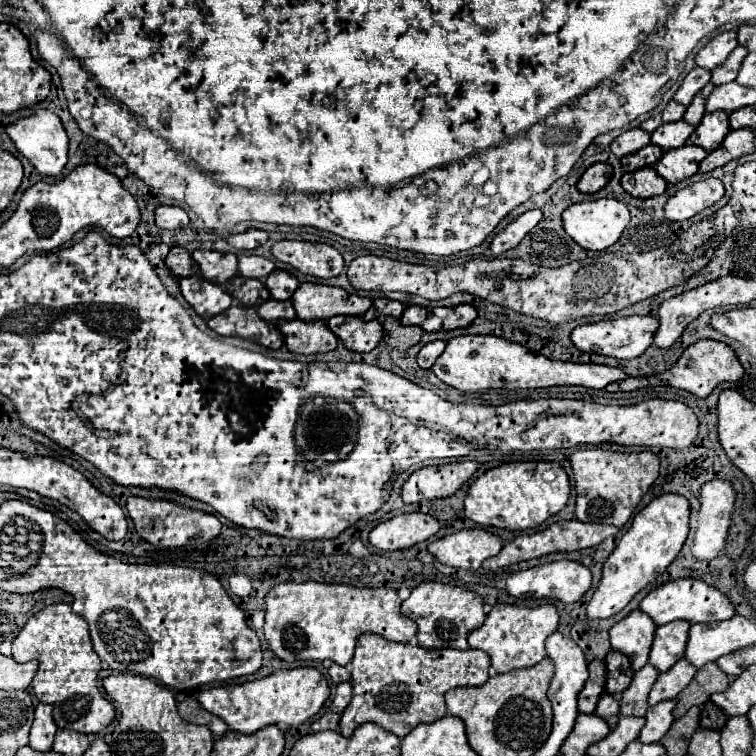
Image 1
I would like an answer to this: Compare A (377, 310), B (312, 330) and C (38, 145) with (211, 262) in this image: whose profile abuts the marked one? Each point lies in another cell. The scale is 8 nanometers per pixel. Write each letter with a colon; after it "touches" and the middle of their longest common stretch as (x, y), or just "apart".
A: apart
B: apart
C: apart

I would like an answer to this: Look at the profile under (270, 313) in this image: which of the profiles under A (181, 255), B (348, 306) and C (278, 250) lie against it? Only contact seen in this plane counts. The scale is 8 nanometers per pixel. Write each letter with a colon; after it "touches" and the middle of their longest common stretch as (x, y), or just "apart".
A: apart
B: touches (293, 307)
C: apart

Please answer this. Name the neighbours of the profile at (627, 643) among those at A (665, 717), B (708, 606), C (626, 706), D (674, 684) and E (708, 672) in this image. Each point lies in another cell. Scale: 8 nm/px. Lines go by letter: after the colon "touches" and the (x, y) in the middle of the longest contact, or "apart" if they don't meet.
A: apart
B: touches (649, 616)
C: touches (642, 667)
D: apart
E: apart

